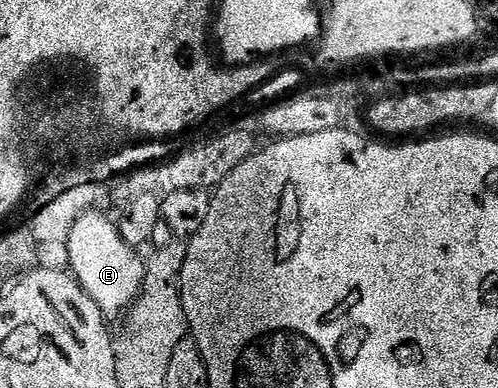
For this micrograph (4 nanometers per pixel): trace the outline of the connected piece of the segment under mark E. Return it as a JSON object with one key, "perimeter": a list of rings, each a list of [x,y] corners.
{"perimeter":[[[93,207],[76,219],[66,240],[70,256],[68,269],[82,290],[94,300],[96,307],[100,307],[102,314],[113,319],[125,314],[141,293],[147,262],[138,258],[139,250],[135,246],[124,243],[117,224],[97,211]]]}

